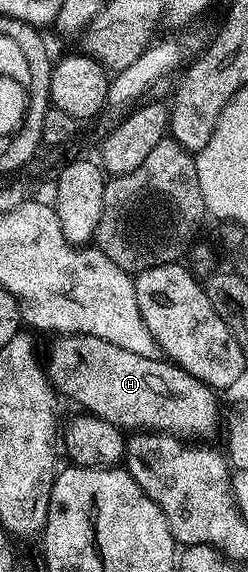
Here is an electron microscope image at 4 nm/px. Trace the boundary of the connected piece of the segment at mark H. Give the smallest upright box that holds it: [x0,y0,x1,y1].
[45,334,221,440]

